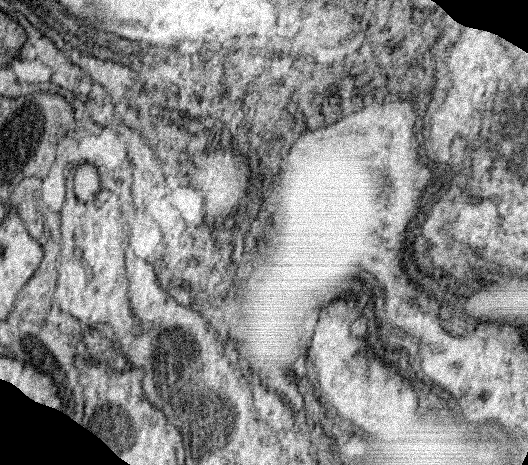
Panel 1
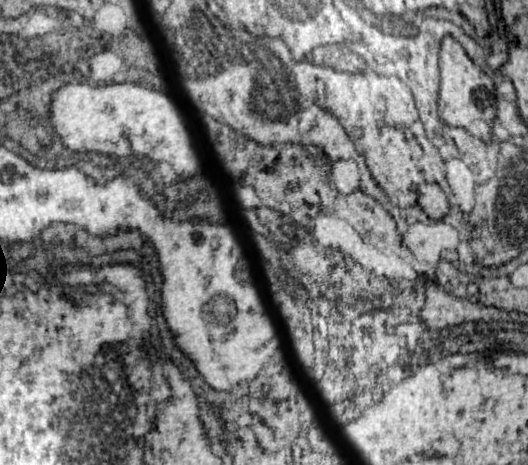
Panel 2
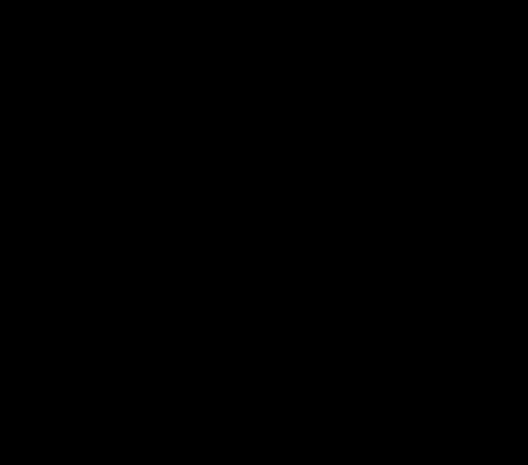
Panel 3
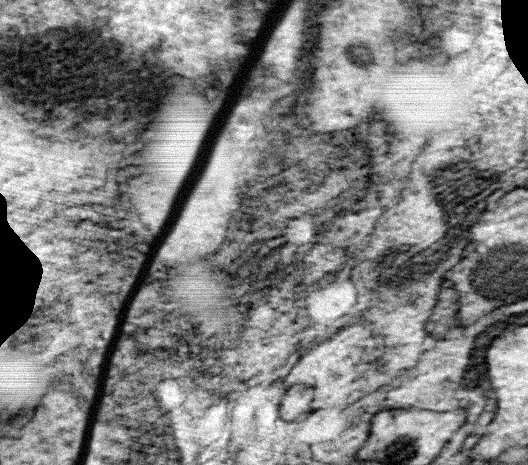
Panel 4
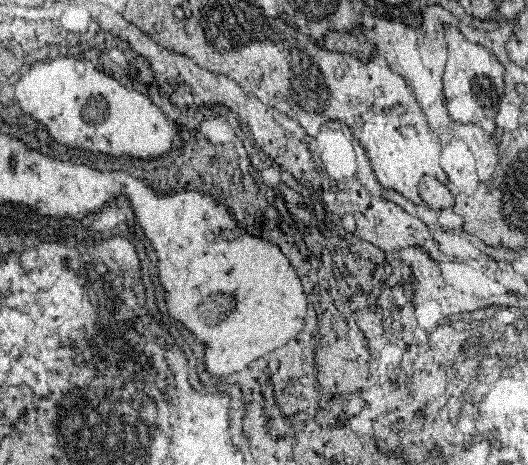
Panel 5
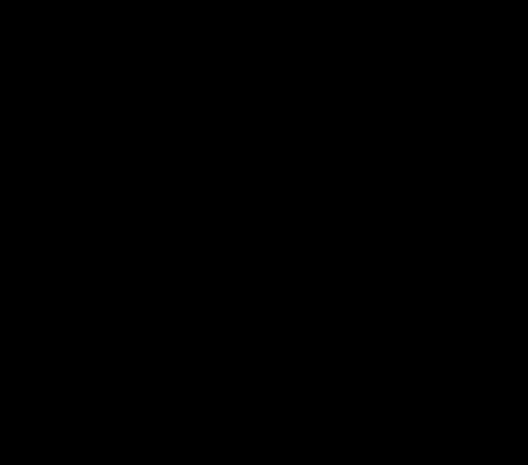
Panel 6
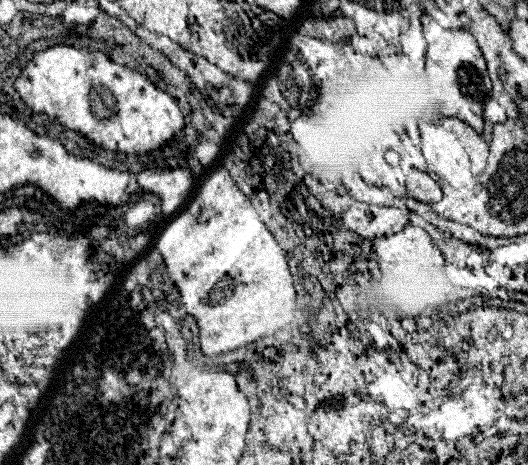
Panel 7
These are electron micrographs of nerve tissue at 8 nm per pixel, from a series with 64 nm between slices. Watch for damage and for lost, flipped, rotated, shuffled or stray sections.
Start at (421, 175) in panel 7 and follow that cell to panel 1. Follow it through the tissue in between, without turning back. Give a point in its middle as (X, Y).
(85, 182)

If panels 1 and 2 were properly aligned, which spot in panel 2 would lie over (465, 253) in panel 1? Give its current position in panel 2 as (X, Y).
(89, 300)

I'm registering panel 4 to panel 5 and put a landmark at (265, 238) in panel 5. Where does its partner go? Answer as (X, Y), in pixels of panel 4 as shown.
(242, 227)

